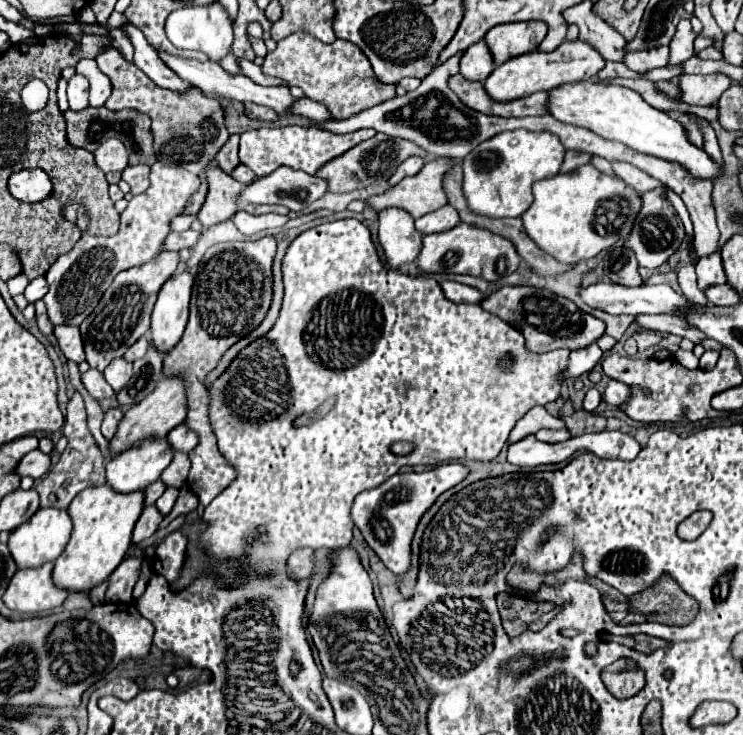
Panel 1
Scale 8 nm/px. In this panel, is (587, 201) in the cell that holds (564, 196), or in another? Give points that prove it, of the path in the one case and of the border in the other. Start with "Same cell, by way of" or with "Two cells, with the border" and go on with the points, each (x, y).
Same cell, by way of (572, 208)

